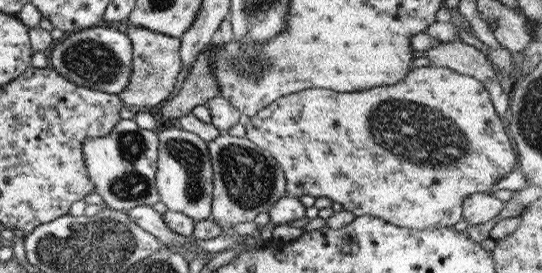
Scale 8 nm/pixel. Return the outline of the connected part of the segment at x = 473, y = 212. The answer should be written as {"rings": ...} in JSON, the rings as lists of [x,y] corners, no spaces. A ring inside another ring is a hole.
{"rings":[[[489,192],[469,195],[462,205],[462,218],[472,224],[483,224],[493,220],[506,207],[506,202]]]}

